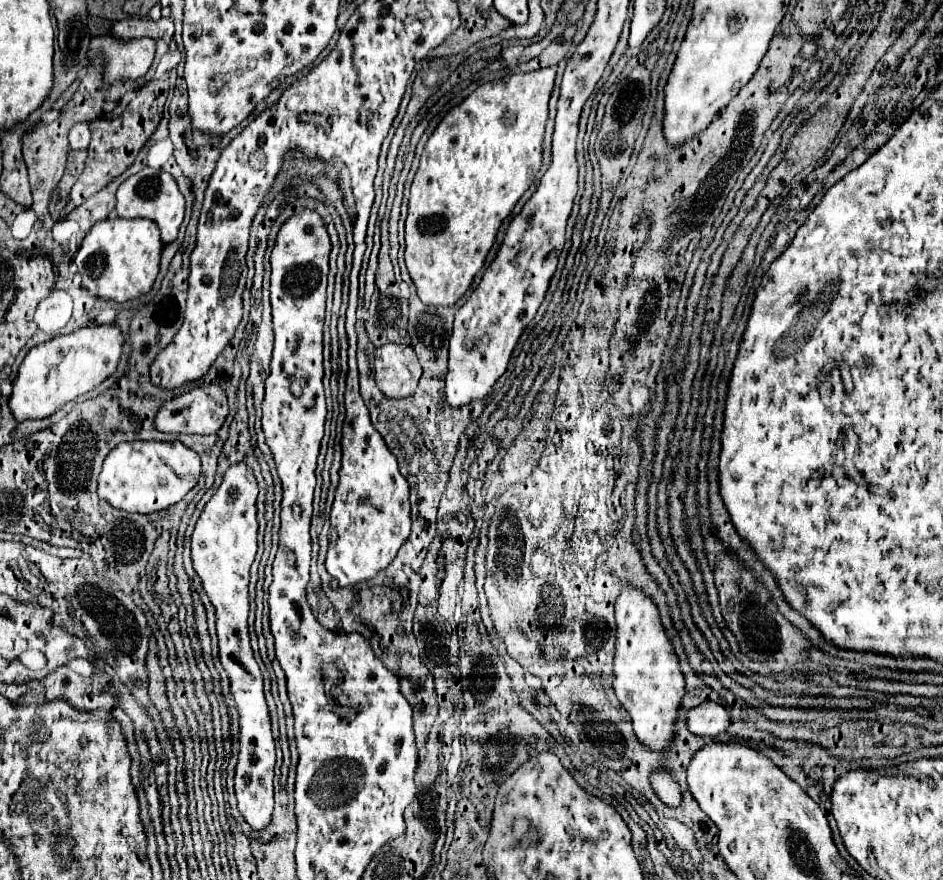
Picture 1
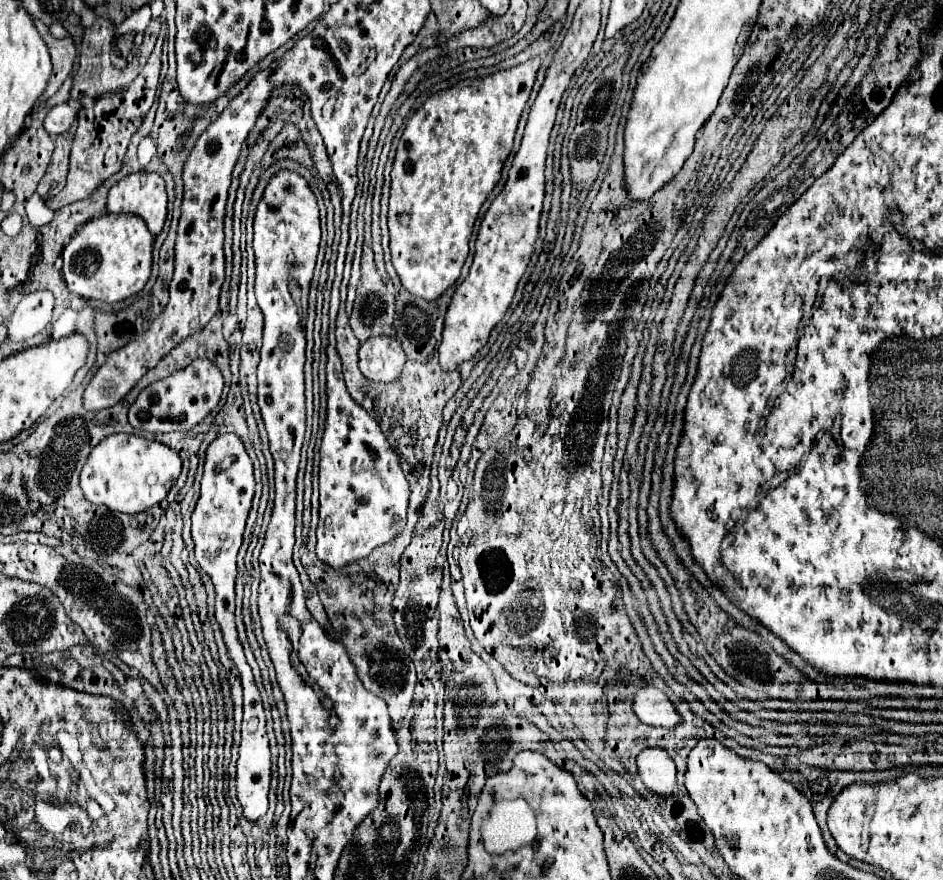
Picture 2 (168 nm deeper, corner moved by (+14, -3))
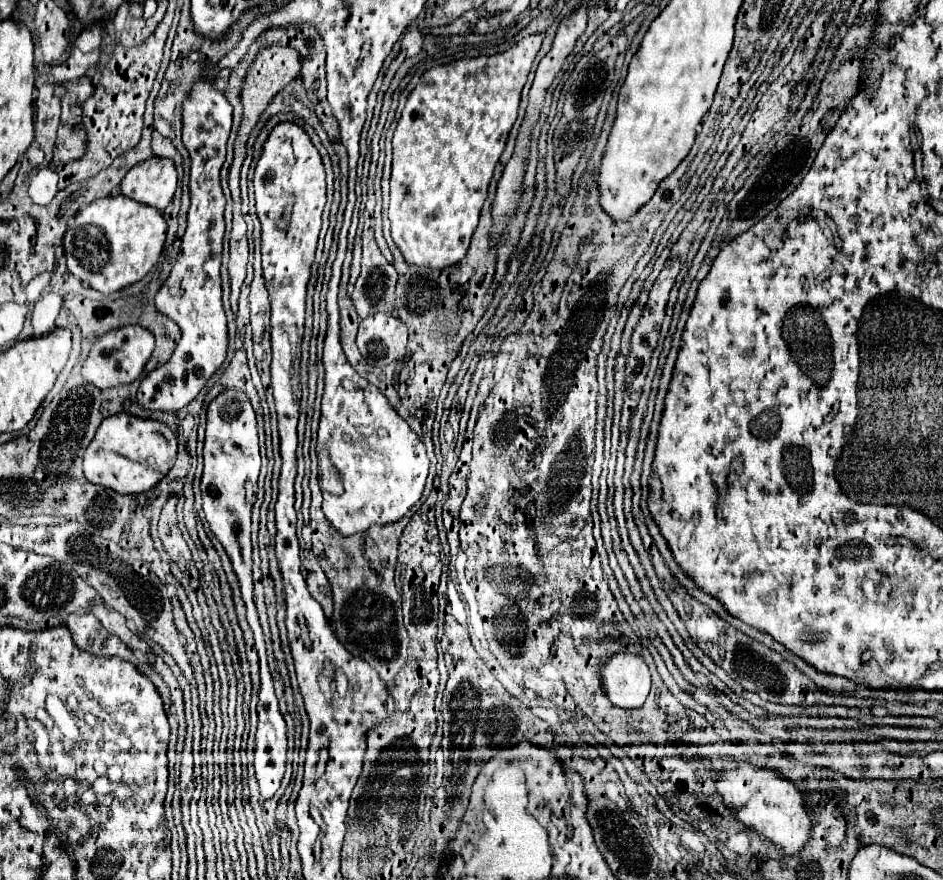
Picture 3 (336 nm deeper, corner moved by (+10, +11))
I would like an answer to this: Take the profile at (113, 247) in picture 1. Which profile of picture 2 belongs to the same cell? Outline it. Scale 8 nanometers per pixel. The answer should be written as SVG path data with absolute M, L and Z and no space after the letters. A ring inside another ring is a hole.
M107 213L85 223L63 249L63 279L71 293L117 303L137 295L151 275L153 235L137 215Z

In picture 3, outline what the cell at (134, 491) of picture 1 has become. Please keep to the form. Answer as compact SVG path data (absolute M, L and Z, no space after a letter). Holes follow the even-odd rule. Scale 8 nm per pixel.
M127 413L107 417L97 429L93 441L83 453L85 477L121 495L139 495L157 485L173 467L177 453L177 437L169 425L153 419L141 419Z

